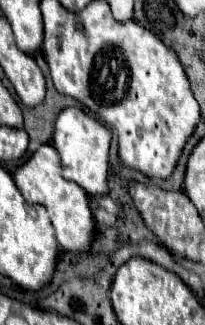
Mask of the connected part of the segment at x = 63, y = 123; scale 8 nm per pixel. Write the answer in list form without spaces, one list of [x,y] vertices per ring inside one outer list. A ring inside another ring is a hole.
[[[66,107],[56,115],[52,145],[56,147],[62,163],[62,177],[78,183],[88,195],[108,193],[106,171],[108,171],[108,149],[112,133],[108,127],[86,115],[80,107]]]

